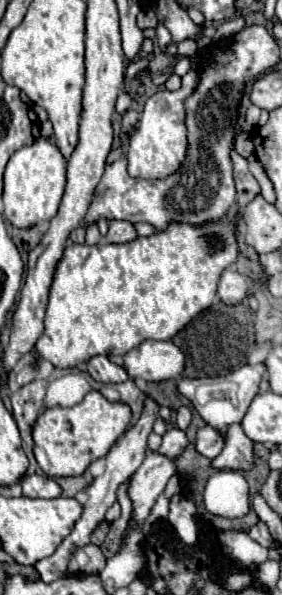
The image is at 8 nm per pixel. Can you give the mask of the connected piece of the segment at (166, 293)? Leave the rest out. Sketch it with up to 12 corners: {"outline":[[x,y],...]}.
{"outline":[[228,224],[98,244],[34,364],[174,338],[238,256]]}

